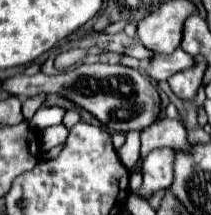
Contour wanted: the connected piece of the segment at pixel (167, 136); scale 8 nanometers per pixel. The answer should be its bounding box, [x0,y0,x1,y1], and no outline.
[131,118,188,171]

